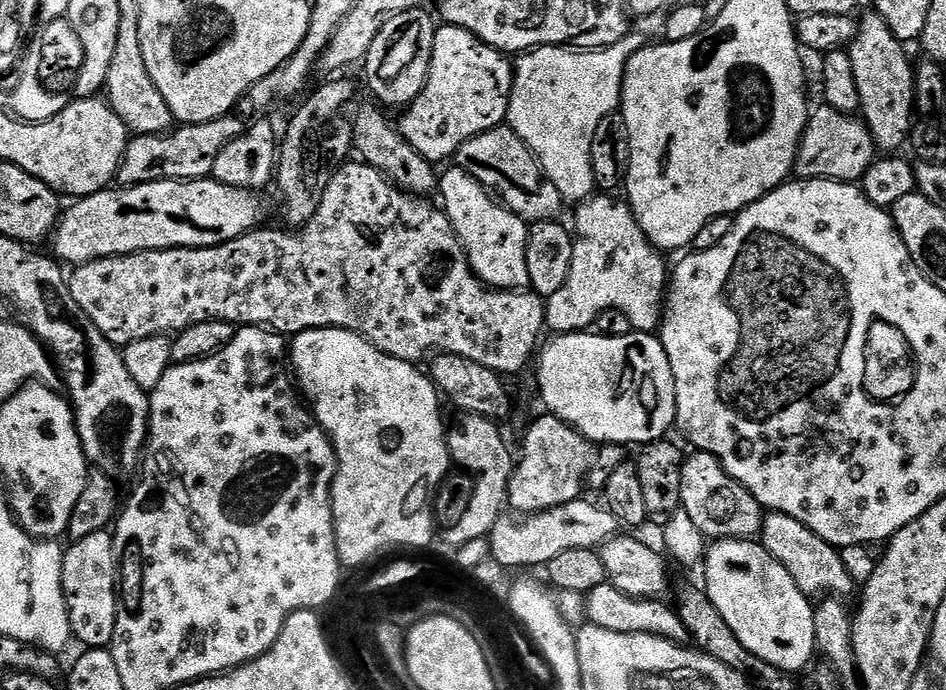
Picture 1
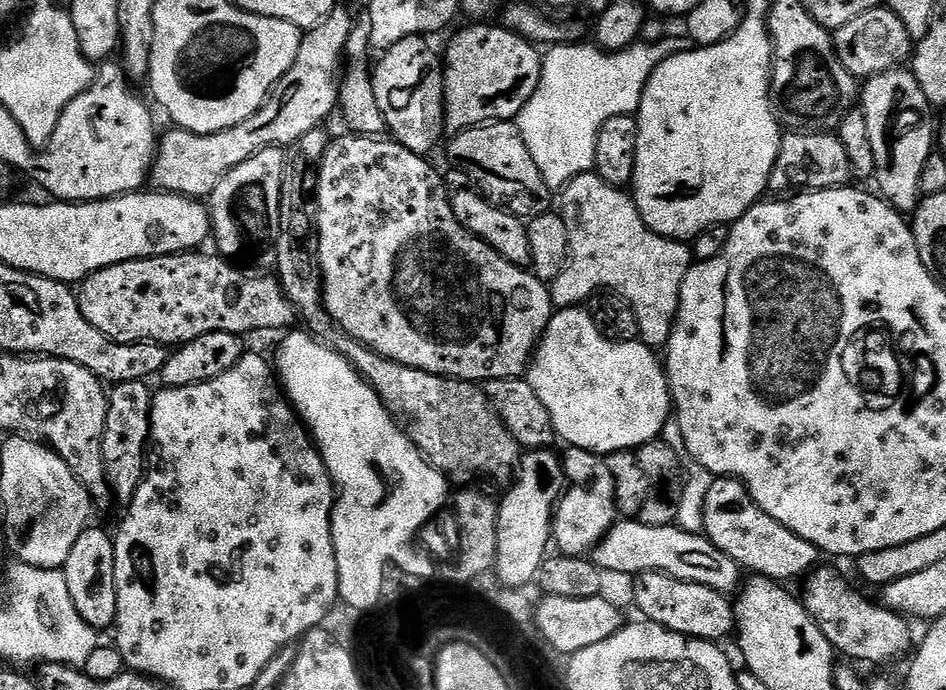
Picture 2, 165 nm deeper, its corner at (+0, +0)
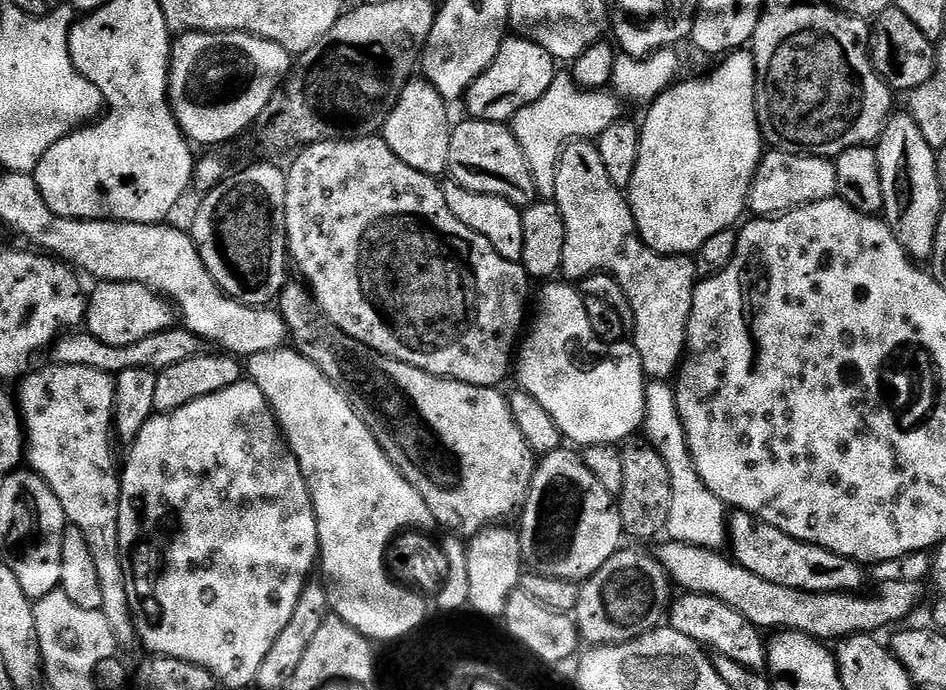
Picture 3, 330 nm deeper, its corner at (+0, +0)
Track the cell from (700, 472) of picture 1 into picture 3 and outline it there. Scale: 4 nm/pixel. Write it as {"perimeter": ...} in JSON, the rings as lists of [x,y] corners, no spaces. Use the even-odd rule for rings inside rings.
{"perimeter":[[[733,511],[728,518],[728,544],[731,559],[741,564],[750,574],[766,578],[778,586],[790,586],[790,590],[803,592],[860,592],[866,572],[860,561],[851,560],[842,554],[834,554],[822,546],[790,538],[774,526],[762,522],[749,512]]]}

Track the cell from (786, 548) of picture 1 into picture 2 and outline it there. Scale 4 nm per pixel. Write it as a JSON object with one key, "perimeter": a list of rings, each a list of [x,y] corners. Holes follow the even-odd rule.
{"perimeter":[[[817,567],[803,581],[802,603],[830,646],[839,655],[841,652],[843,659],[848,662],[861,660],[864,664],[888,664],[899,656],[907,657],[913,647],[909,621],[901,613],[884,607],[883,603],[876,601],[875,604],[874,601],[867,600],[858,589],[851,588],[834,569],[824,567]]]}

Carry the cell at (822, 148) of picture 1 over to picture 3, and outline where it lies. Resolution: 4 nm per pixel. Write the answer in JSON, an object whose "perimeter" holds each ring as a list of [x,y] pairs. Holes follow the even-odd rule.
{"perimeter":[[[765,151],[752,179],[752,193],[748,196],[748,208],[756,218],[771,218],[814,202],[830,200],[838,190],[838,174],[835,163],[822,156],[799,156],[793,152]]]}

